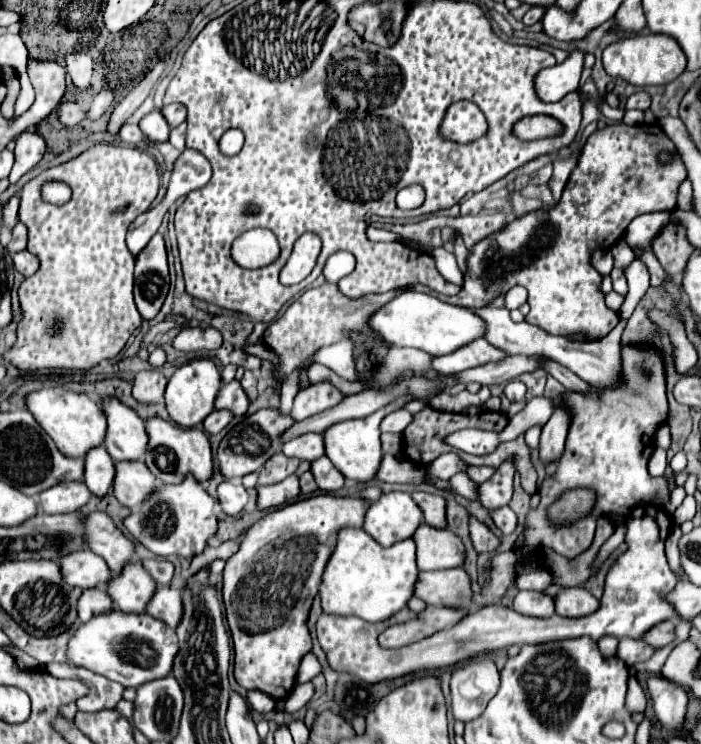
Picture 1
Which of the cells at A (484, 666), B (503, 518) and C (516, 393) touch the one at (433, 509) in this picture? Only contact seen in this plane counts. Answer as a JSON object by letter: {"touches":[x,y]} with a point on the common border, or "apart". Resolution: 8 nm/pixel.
{"A":"apart","B":"apart","C":"apart"}

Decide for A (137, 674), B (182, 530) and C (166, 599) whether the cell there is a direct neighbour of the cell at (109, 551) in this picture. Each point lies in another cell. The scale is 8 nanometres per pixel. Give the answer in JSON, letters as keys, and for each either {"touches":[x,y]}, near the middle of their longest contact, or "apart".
{"A":"apart","B":{"touches":[134,541]},"C":"apart"}

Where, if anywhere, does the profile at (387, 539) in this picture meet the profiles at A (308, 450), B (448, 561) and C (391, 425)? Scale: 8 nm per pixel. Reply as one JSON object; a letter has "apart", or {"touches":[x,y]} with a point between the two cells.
{"A":"apart","B":{"touches":[416,529]},"C":"apart"}

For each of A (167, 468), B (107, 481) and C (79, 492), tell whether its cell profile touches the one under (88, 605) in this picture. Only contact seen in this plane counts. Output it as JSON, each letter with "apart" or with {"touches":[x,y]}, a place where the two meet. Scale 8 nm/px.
{"A":"apart","B":"apart","C":"apart"}

